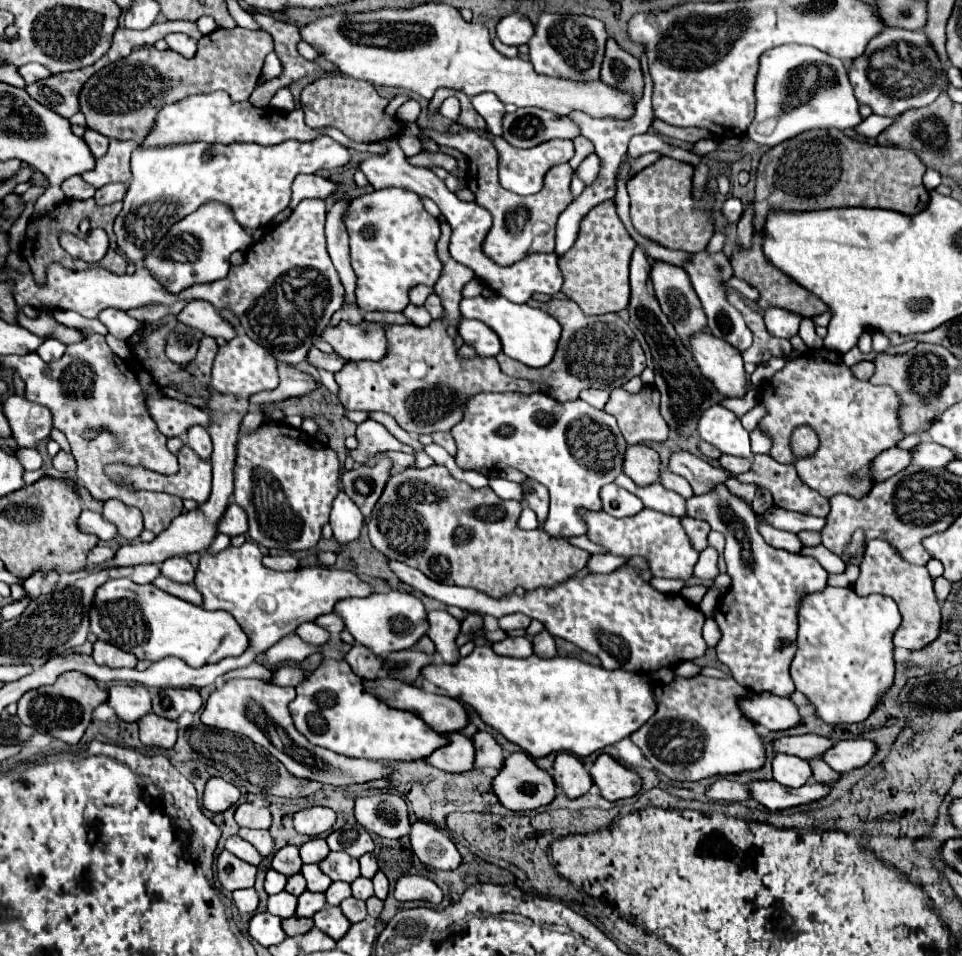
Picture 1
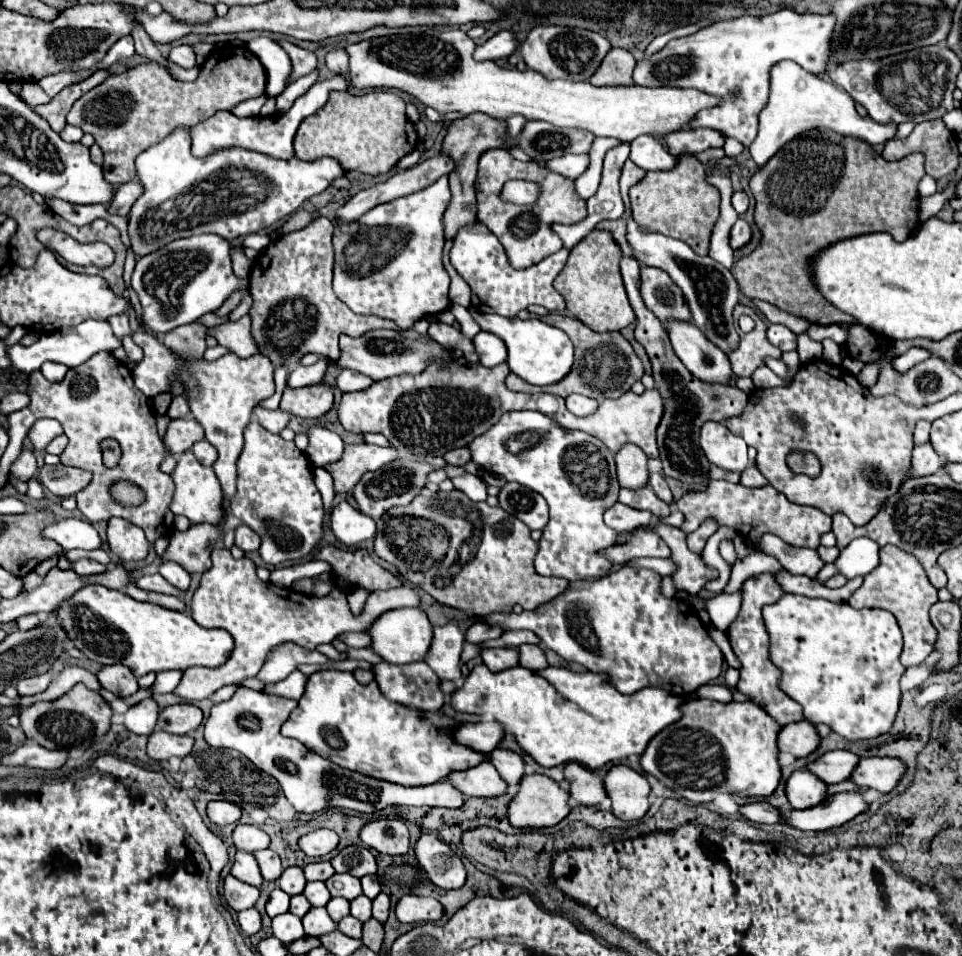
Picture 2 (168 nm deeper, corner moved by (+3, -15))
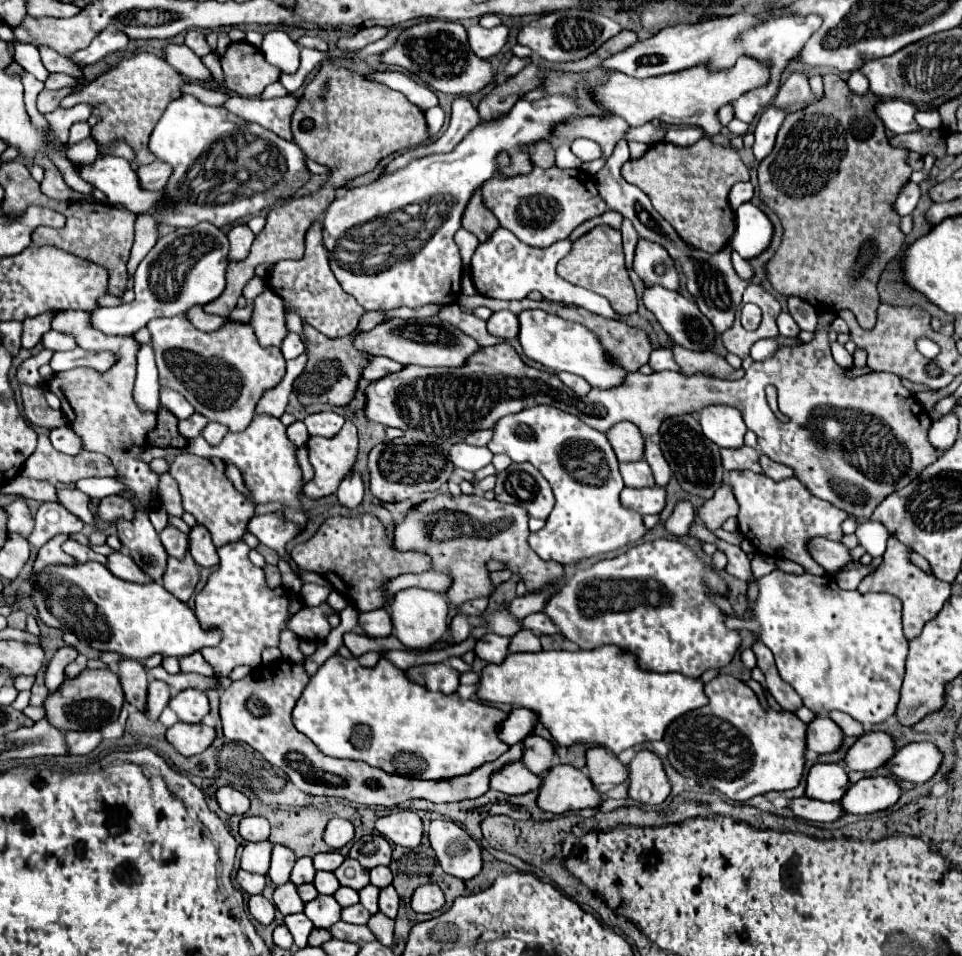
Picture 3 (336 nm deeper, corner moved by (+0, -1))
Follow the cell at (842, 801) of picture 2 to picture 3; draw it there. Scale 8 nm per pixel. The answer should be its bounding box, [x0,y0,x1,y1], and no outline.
[841,777,901,813]

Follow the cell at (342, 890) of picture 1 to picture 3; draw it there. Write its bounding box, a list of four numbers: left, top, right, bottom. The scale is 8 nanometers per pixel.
[333,887,359,907]

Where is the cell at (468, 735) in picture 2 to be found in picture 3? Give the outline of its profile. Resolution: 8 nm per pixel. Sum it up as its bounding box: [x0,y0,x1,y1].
[499,709,539,745]

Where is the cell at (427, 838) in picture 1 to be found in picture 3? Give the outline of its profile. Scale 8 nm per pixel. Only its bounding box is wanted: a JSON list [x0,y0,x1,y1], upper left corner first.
[429,821,481,881]

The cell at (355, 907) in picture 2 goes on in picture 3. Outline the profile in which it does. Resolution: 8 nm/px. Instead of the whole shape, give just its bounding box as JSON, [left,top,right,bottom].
[359,885,379,915]

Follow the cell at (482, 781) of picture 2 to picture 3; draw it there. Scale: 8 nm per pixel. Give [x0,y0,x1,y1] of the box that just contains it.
[491,763,543,795]

